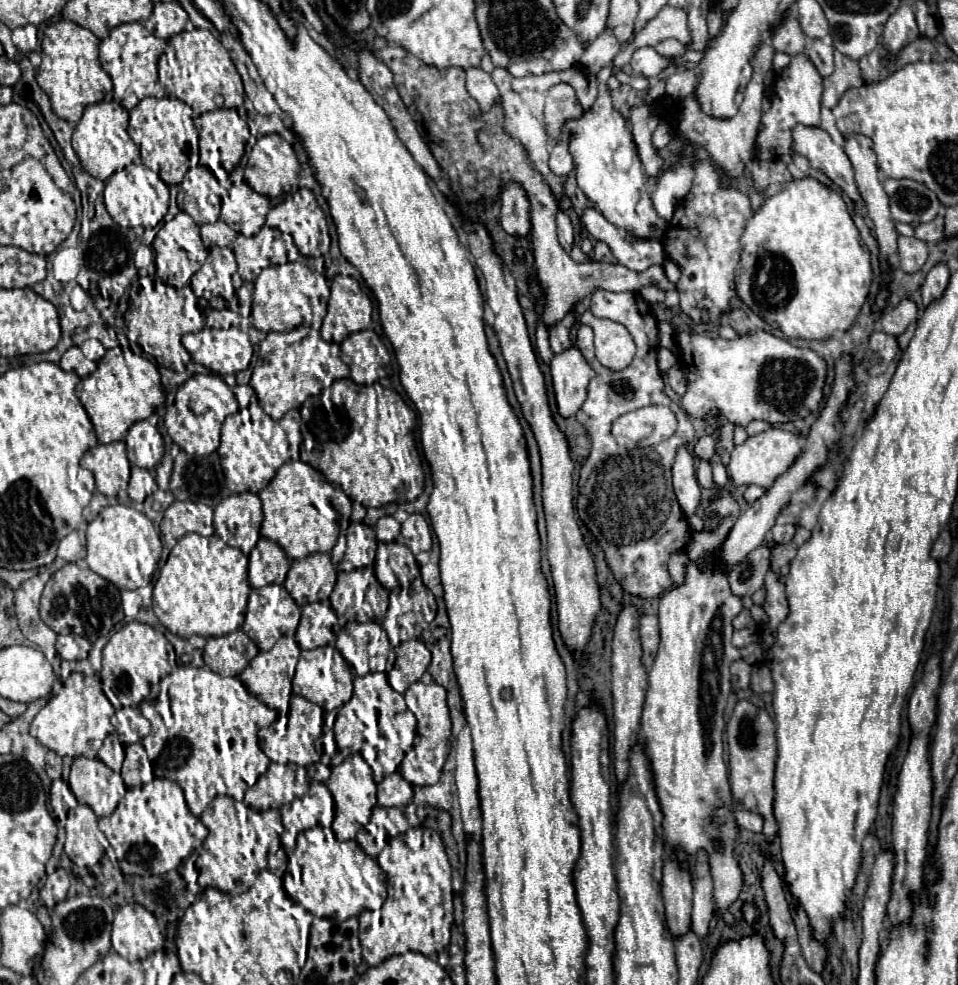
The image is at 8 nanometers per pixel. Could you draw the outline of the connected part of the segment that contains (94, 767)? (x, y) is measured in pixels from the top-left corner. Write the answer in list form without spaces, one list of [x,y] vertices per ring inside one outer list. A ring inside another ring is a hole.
[[[77,757],[71,765],[69,787],[77,801],[89,805],[97,817],[107,817],[113,813],[107,801],[107,779],[111,773],[113,771],[99,759]]]

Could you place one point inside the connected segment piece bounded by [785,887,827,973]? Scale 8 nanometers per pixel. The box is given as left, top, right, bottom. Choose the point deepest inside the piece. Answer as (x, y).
(815, 954)

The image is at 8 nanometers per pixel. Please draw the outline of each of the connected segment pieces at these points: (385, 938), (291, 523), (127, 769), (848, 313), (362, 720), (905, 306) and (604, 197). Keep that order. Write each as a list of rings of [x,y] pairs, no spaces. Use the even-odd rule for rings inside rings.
[[[417,827],[403,837],[391,838],[377,862],[387,873],[387,897],[380,912],[361,913],[359,939],[363,959],[369,967],[377,967],[387,955],[415,951],[431,957],[450,943],[454,923],[454,891],[452,867],[449,865],[441,835],[427,827]],[[375,949],[375,951],[373,951]]]
[[[289,461],[285,463],[277,475],[271,479],[271,483],[259,493],[259,499],[263,503],[263,525],[261,525],[260,536],[275,541],[283,547],[289,559],[303,559],[311,553],[331,553],[331,549],[337,543],[341,529],[348,527],[351,521],[353,502],[341,487],[331,485],[323,473],[313,469],[311,465],[303,461]]]
[[[141,743],[125,746],[121,776],[127,787],[147,785],[155,779],[164,779],[154,775],[151,761]]]
[[[813,177],[791,181],[779,193],[765,199],[761,209],[749,219],[749,223],[747,223],[747,227],[743,231],[743,237],[741,237],[741,245],[743,245],[741,261],[739,261],[741,267],[739,267],[739,273],[735,275],[737,295],[765,323],[779,327],[787,337],[793,337],[793,339],[829,339],[835,331],[847,331],[853,325],[853,321],[855,321],[857,313],[861,311],[861,305],[865,303],[865,299],[869,295],[869,289],[871,289],[871,263],[869,263],[869,251],[865,247],[861,247],[859,231],[857,231],[857,227],[855,227],[855,223],[851,219],[851,213],[849,213],[843,197],[839,193],[831,191],[829,187],[825,187],[823,183],[819,183]]]
[[[375,672],[354,678],[351,699],[339,709],[332,731],[321,736],[315,742],[315,748],[321,755],[320,761],[326,766],[340,765],[349,755],[361,754],[378,784],[385,776],[397,771],[405,753],[413,747],[416,733],[417,720],[408,711],[404,694],[391,688],[386,672]],[[326,739],[335,740],[335,754],[332,754],[332,745],[326,745]],[[328,748],[331,753],[328,753]]]
[[[903,299],[897,307],[883,311],[883,315],[879,319],[879,325],[881,325],[883,333],[899,337],[907,329],[907,325],[913,323],[915,319],[917,319],[915,303],[911,299]]]
[[[609,63],[596,75],[599,92],[591,111],[565,125],[577,169],[577,183],[587,199],[596,201],[612,216],[611,223],[616,227],[637,239],[661,239],[667,231],[667,221],[661,219],[653,207],[637,147],[633,147],[633,137],[629,135],[629,123],[613,109],[611,95],[607,95],[607,81],[611,75],[613,65]]]

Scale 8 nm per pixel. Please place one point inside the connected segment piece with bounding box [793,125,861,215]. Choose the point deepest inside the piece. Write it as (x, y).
(815, 144)

